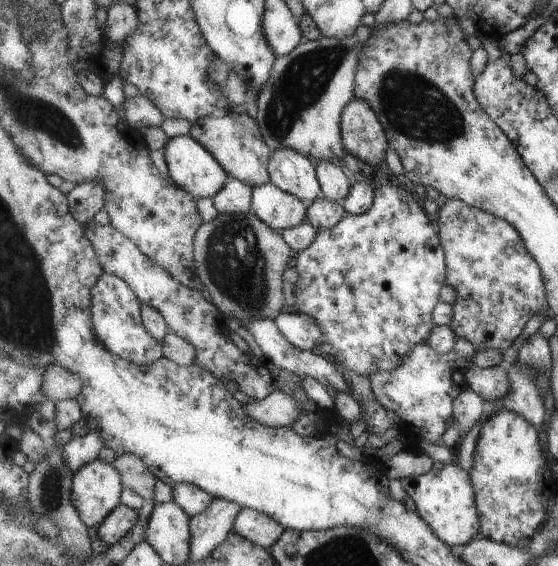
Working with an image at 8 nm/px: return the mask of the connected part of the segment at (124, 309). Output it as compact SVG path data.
M105 273L93 288L93 325L97 341L104 343L118 356L136 364L149 365L162 358L162 341L146 330L142 318L142 302L134 289L115 274Z

